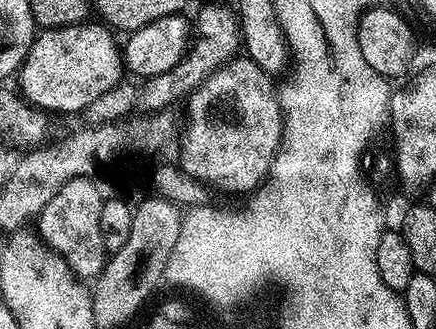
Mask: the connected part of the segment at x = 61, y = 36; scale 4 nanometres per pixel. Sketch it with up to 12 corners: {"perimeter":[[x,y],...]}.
{"perimeter":[[98,21],[39,30],[20,68],[26,102],[81,113],[123,82]]}

